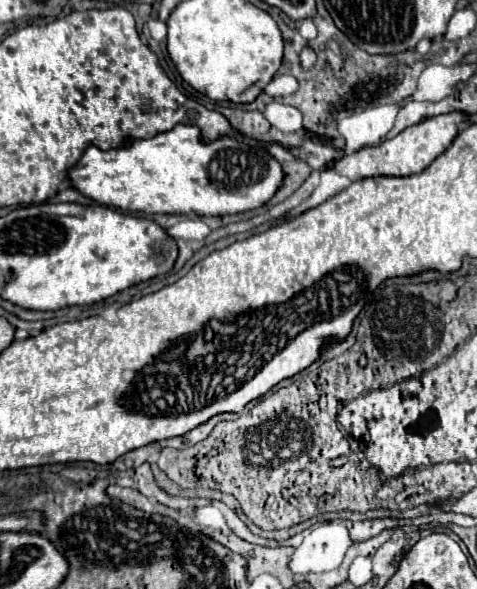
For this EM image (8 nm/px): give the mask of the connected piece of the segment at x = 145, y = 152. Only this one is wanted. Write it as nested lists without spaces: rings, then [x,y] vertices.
[[[176,124],[172,130],[168,132],[160,132],[152,138],[144,138],[144,140],[134,140],[130,138],[126,146],[120,146],[120,148],[110,148],[110,150],[100,150],[98,146],[88,146],[86,152],[82,154],[82,158],[76,162],[76,166],[72,166],[68,170],[68,180],[70,184],[80,192],[84,194],[86,198],[92,198],[96,200],[98,204],[104,204],[104,206],[114,206],[114,208],[120,208],[120,210],[130,210],[130,212],[146,212],[146,214],[190,214],[194,212],[196,216],[224,216],[224,214],[238,214],[238,212],[246,212],[246,210],[252,210],[252,208],[258,208],[262,206],[264,202],[268,202],[274,192],[278,190],[280,182],[284,178],[284,172],[282,172],[282,166],[272,158],[268,156],[266,150],[260,150],[260,148],[252,148],[244,142],[238,142],[236,138],[218,138],[210,144],[206,144],[202,138],[200,138],[200,130],[196,126],[184,126],[184,124]]]

